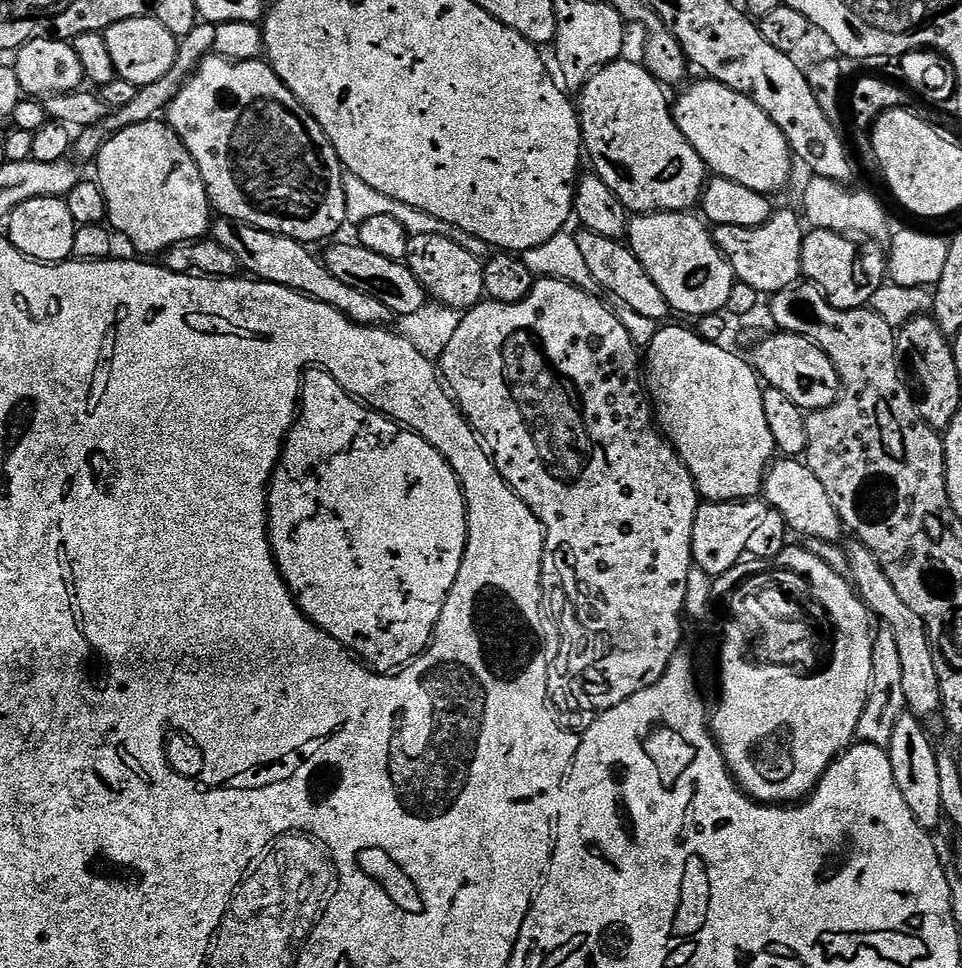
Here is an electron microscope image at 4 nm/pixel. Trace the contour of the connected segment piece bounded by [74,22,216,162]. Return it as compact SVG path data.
M207 22L196 24L194 30L190 30L190 34L186 34L179 41L174 66L170 70L166 70L166 74L162 78L158 78L158 82L147 84L145 88L137 88L134 94L134 102L130 102L130 106L122 106L121 108L109 111L102 122L83 129L75 137L74 156L77 156L75 159L77 161L95 161L96 155L100 153L102 146L111 136L118 134L122 130L126 130L131 124L150 122L151 120L157 119L161 114L167 113L170 102L174 102L174 98L178 98L178 90L182 90L184 83L196 73L197 66L206 57L213 55L212 47L214 46L215 33L215 24L209 24Z

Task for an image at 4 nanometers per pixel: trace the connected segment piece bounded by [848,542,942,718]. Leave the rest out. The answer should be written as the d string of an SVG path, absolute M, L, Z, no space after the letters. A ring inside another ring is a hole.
M852 542L848 548L848 568L852 571L851 583L860 593L860 599L864 601L864 605L868 607L869 612L877 621L884 620L883 627L887 632L894 634L894 643L898 646L898 655L902 662L902 694L907 711L911 715L921 718L929 718L928 716L934 715L935 712L937 715L942 708L940 679L938 678L938 670L934 666L934 654L932 653L932 643L928 637L928 628L922 622L922 618L918 614L914 614L914 610L910 610L910 606L906 606L905 593L897 584L890 582L890 578L886 578L886 570L882 568L876 555L866 545Z

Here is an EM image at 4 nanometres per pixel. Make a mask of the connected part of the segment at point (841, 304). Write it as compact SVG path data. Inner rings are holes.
M821 228L805 231L800 267L803 279L807 283L818 285L830 306L838 310L868 306L878 288L884 286L889 279L888 257L885 249L880 249L876 244L879 243L872 238L857 242L851 235L843 232L831 232Z

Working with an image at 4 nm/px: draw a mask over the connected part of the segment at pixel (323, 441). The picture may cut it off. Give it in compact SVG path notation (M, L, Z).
M312 366L303 373L296 421L284 439L284 449L280 451L280 460L276 464L272 482L268 485L268 541L272 544L280 577L288 583L296 605L304 611L305 616L367 667L388 674L411 664L432 643L436 623L462 566L468 541L468 505L464 502L464 489L450 462L446 462L446 458L442 458L442 454L438 454L438 450L434 450L426 438L360 403L332 377L331 372Z

